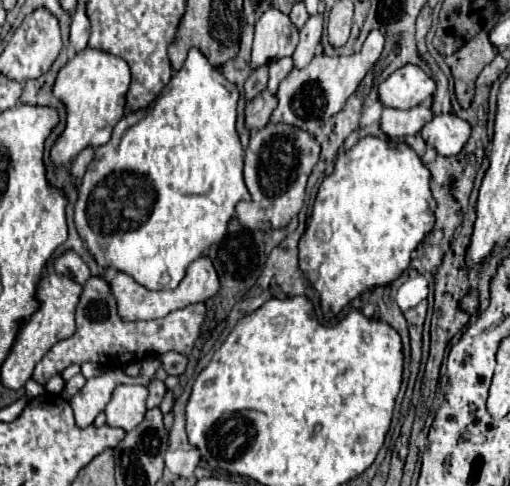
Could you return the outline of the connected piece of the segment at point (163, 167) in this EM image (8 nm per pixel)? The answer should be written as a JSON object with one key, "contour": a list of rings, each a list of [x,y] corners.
{"contour":[[[192,48],[188,52],[188,58],[186,58],[184,66],[172,74],[172,80],[162,88],[158,98],[146,108],[144,116],[124,132],[124,136],[122,136],[118,148],[114,150],[114,154],[112,156],[100,156],[98,164],[96,164],[96,158],[92,160],[92,164],[88,166],[86,174],[82,178],[80,190],[78,190],[78,202],[74,206],[74,220],[76,220],[78,234],[82,236],[82,240],[86,242],[90,254],[94,254],[98,264],[112,266],[116,270],[122,270],[122,272],[130,274],[136,282],[140,282],[148,290],[168,290],[168,288],[176,288],[180,284],[180,280],[186,274],[186,268],[196,258],[200,258],[214,242],[220,242],[224,238],[228,222],[234,216],[236,204],[240,200],[250,200],[250,192],[246,190],[244,176],[242,176],[244,150],[242,150],[242,144],[240,144],[240,138],[238,138],[238,132],[236,132],[236,104],[238,104],[238,98],[240,98],[240,92],[238,92],[236,84],[226,80],[224,74],[216,66],[212,66],[208,62],[208,58],[198,48]]]}

